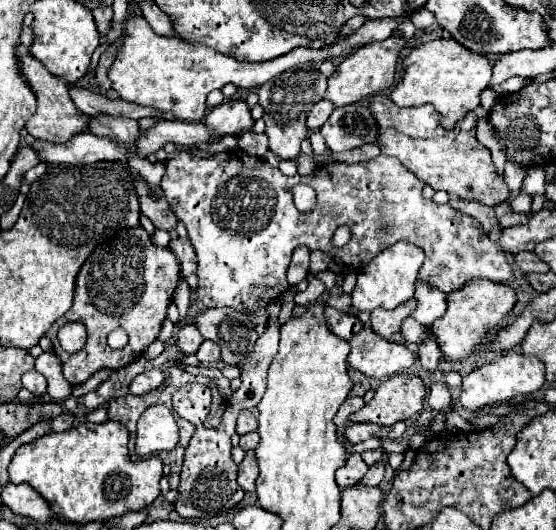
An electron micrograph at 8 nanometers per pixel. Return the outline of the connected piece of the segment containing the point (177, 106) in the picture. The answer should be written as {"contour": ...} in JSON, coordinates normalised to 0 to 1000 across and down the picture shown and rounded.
{"contour":[[[237,30],[234,38],[223,42],[223,75],[216,83],[216,94],[209,102],[209,113],[201,128],[194,132],[194,147],[201,151],[201,166],[216,177],[219,189],[255,196],[255,200],[277,200],[291,211],[309,211],[320,226],[363,226],[371,217],[371,181],[381,170],[396,170],[406,158],[421,158],[428,166],[464,166],[486,147],[496,147],[507,140],[514,128],[543,117],[576,117],[576,113],[597,113],[597,109],[619,109],[629,102],[637,91],[676,79],[676,75],[694,75],[709,64],[716,45],[730,38],[734,30],[712,34],[687,34],[687,38],[658,38],[658,45],[640,57],[633,68],[604,79],[594,91],[529,91],[525,98],[453,121],[453,117],[428,117],[414,106],[403,106],[374,87],[356,87],[356,83],[338,83],[331,75],[302,72],[302,68],[284,68],[273,60],[270,45],[255,30]]]}

